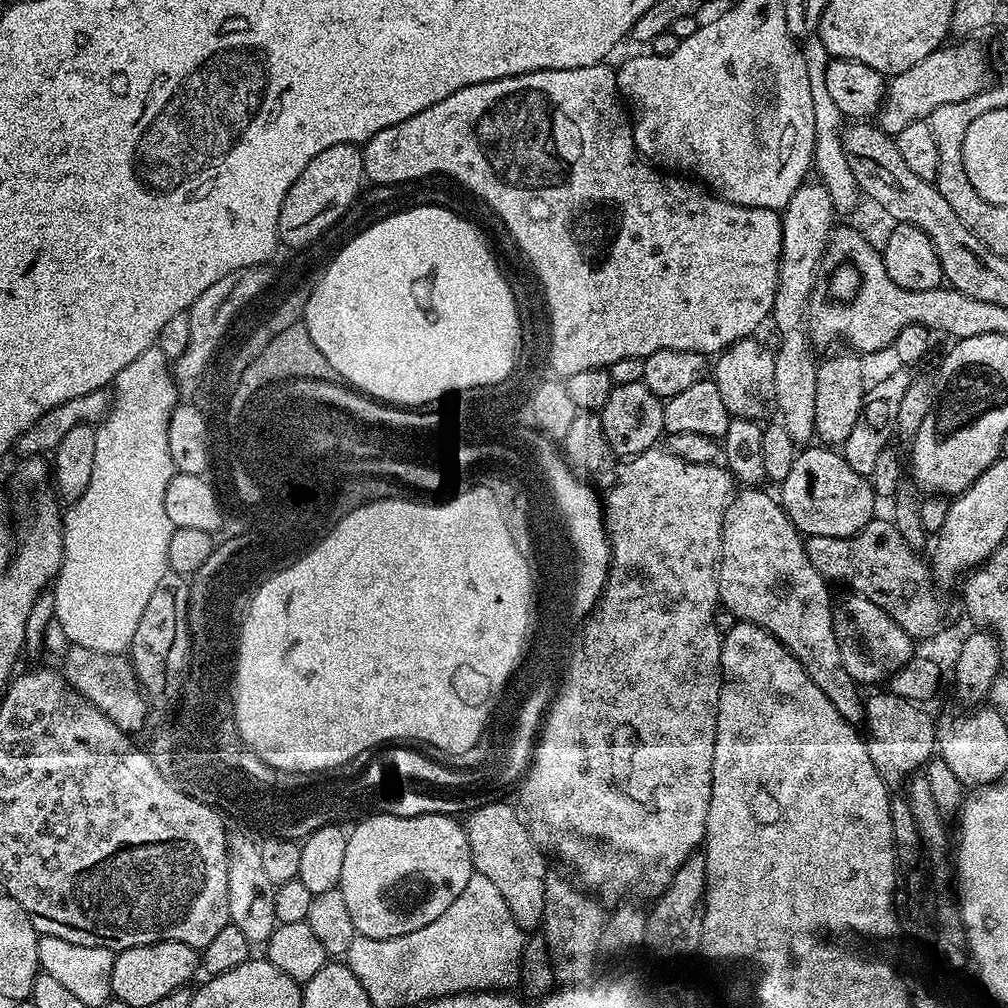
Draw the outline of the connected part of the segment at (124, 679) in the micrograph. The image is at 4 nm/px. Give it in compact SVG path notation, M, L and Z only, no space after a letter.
M69 647L63 653L62 675L72 691L79 694L91 707L97 708L106 718L113 720L121 731L135 734L148 716L149 701L140 686L140 680L131 663L123 655L91 652L85 648Z

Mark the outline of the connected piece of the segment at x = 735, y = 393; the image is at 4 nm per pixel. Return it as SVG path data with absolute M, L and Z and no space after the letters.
M756 338L734 342L715 357L716 373L714 379L718 386L718 394L722 394L722 402L726 402L726 410L731 417L746 420L763 421L763 416L773 414L776 405L775 396L775 358L771 351L767 352Z

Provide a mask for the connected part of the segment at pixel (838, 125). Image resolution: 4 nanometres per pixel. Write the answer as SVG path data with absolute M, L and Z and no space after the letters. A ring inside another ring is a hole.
M813 34L803 37L802 49L806 58L809 85L812 87L810 96L814 105L815 150L812 168L819 176L817 176L819 183L827 190L833 211L840 217L840 215L852 213L858 204L858 198L860 199L856 179L853 176L853 171L850 170L844 147L841 144L844 117L838 110L838 106L835 106L831 101L830 95L823 95L821 89L817 87L817 84L822 84L826 80L826 66L830 59L826 46L822 46L819 35Z

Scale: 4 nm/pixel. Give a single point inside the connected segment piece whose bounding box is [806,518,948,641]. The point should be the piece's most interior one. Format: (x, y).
(876, 562)

